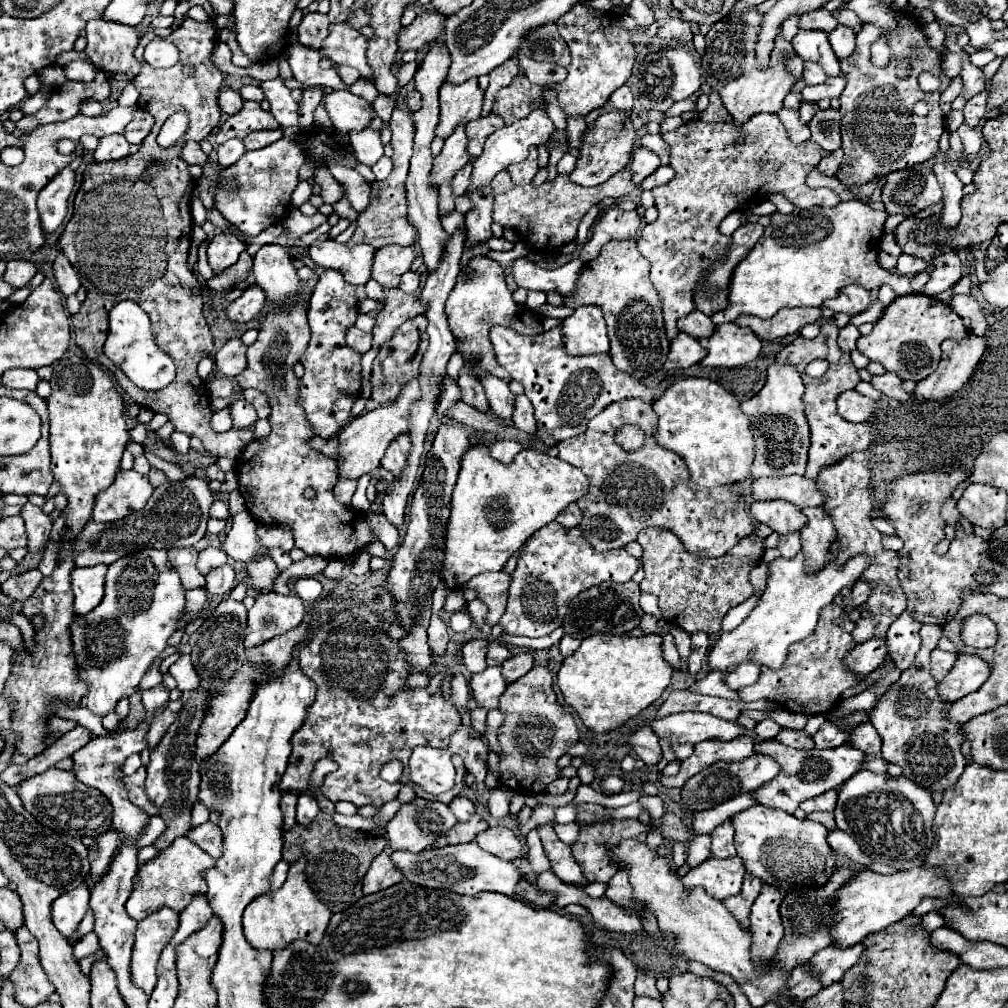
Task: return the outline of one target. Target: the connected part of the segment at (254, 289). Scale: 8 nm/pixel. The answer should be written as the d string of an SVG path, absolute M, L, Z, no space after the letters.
M252 284L244 290L244 294L234 300L228 306L228 318L236 320L236 322L248 322L254 316L258 316L258 312L264 308L266 304L266 296L262 292L262 288L258 288L258 284Z

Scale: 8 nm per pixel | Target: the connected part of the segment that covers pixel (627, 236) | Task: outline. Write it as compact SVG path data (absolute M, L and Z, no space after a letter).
M612 208L604 212L602 218L598 218L598 222L592 226L592 236L582 246L580 258L584 262L598 258L602 246L610 240L636 240L638 226L640 226L640 216L636 214L636 210L626 212L620 208Z

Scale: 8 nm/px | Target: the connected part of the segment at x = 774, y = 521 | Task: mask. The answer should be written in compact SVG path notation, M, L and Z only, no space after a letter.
M756 500L752 502L750 510L756 522L768 524L778 534L796 532L806 524L802 510L784 500Z

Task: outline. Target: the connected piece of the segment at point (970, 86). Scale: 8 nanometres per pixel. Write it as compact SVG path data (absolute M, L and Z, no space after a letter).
M964 58L964 66L962 66L960 76L964 80L964 88L962 88L962 92L960 92L956 100L952 102L952 110L962 110L964 104L986 86L986 80L982 76L982 70L976 68L976 66L972 66L968 62L968 58Z

